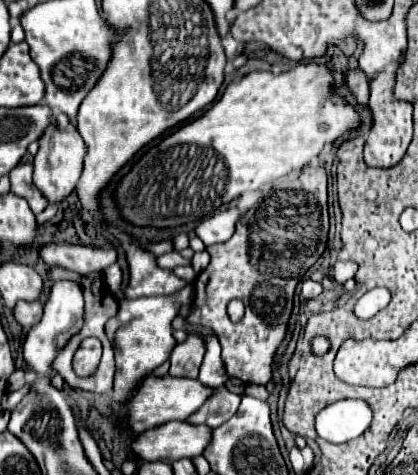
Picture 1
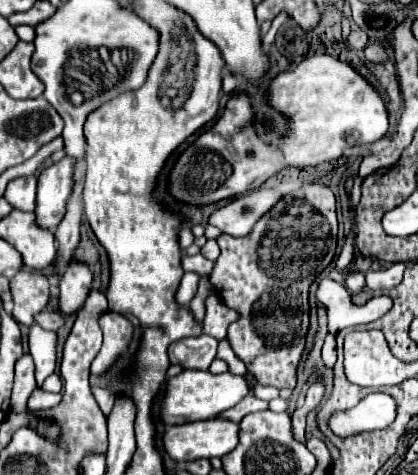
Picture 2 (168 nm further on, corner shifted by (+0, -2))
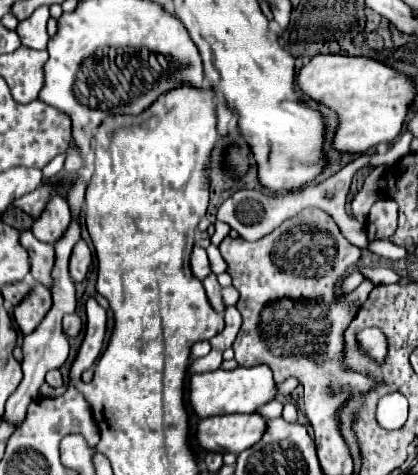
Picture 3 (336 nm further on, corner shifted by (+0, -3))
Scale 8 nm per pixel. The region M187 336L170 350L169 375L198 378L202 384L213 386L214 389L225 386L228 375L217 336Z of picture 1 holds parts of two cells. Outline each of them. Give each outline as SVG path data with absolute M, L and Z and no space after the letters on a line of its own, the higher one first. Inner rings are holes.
M189 334L182 343L170 350L169 375L174 377L197 378L206 353L206 345L201 334Z
M203 336L206 353L198 374L198 380L202 384L219 389L228 381L224 360L221 357L221 344L217 336Z

